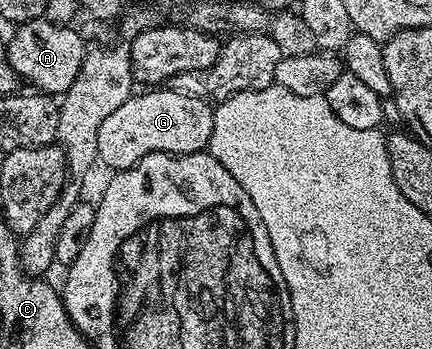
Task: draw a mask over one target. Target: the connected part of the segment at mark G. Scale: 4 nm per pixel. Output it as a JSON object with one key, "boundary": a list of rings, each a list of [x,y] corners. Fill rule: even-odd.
{"boundary":[[[160,89],[145,90],[148,91],[145,95],[133,94],[121,107],[114,109],[114,113],[110,113],[102,124],[98,137],[100,159],[108,162],[112,169],[124,171],[155,151],[184,155],[207,148],[208,138],[212,136],[214,114],[209,100],[190,97],[171,89],[156,90]]]}

